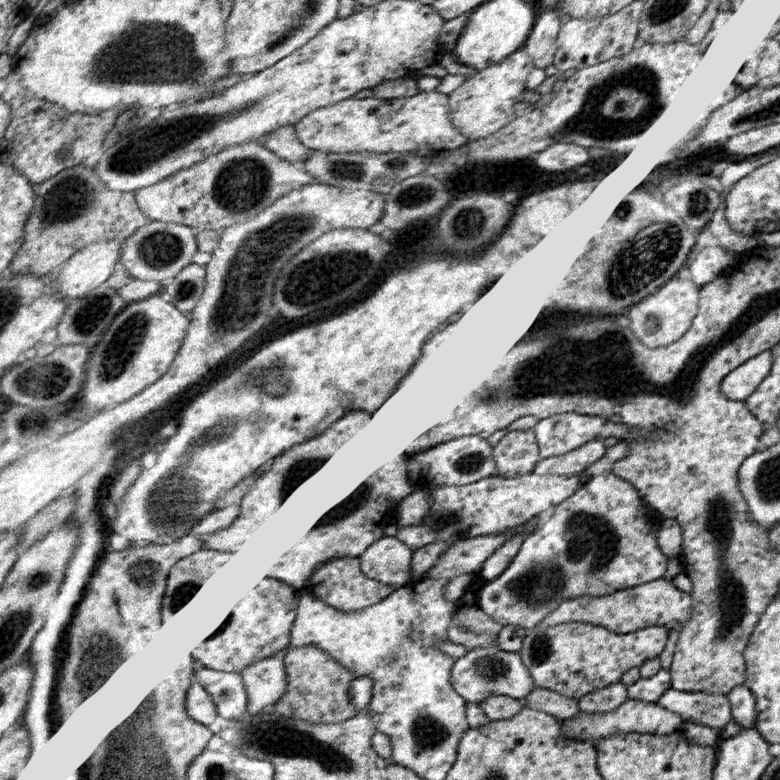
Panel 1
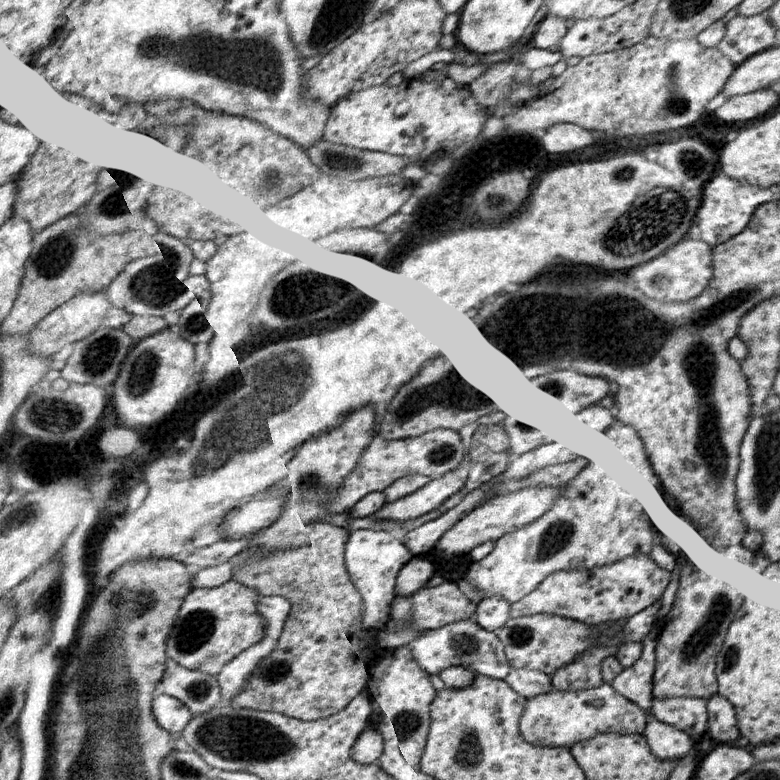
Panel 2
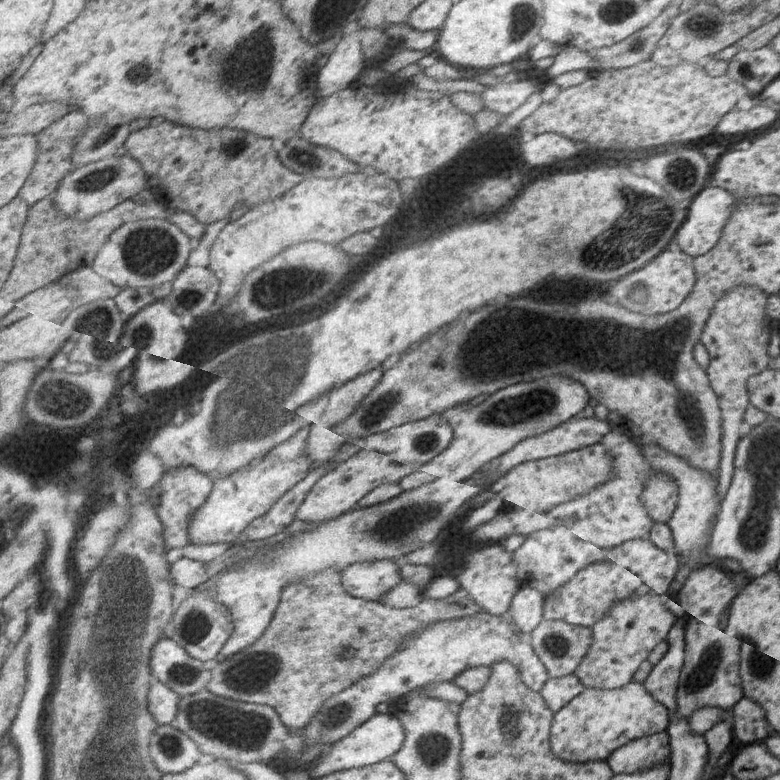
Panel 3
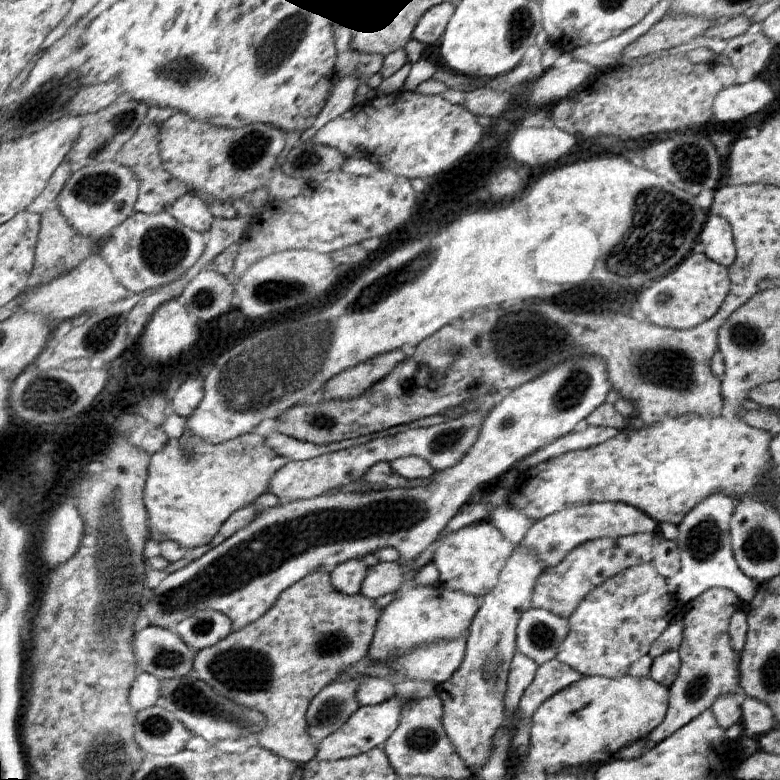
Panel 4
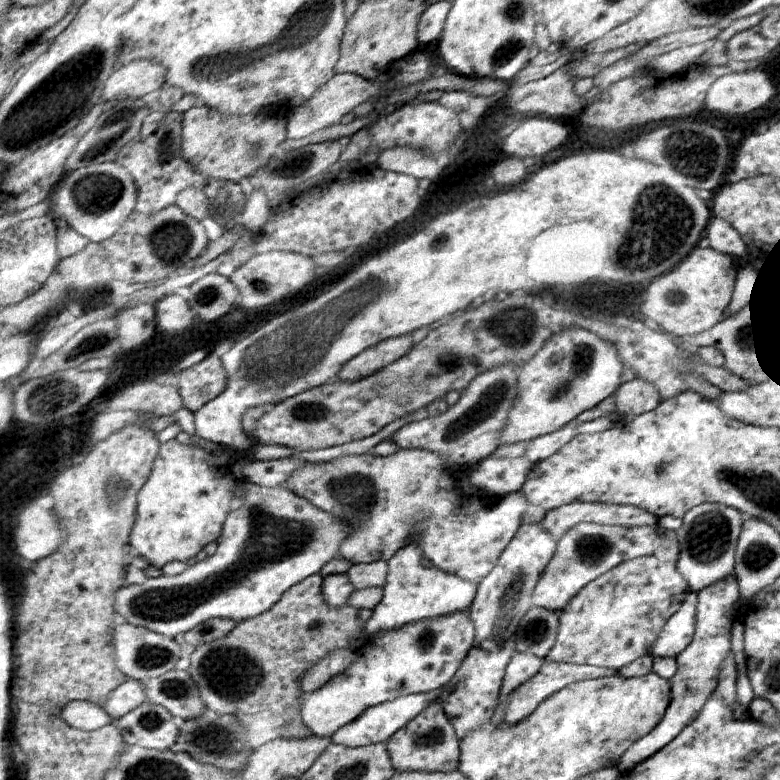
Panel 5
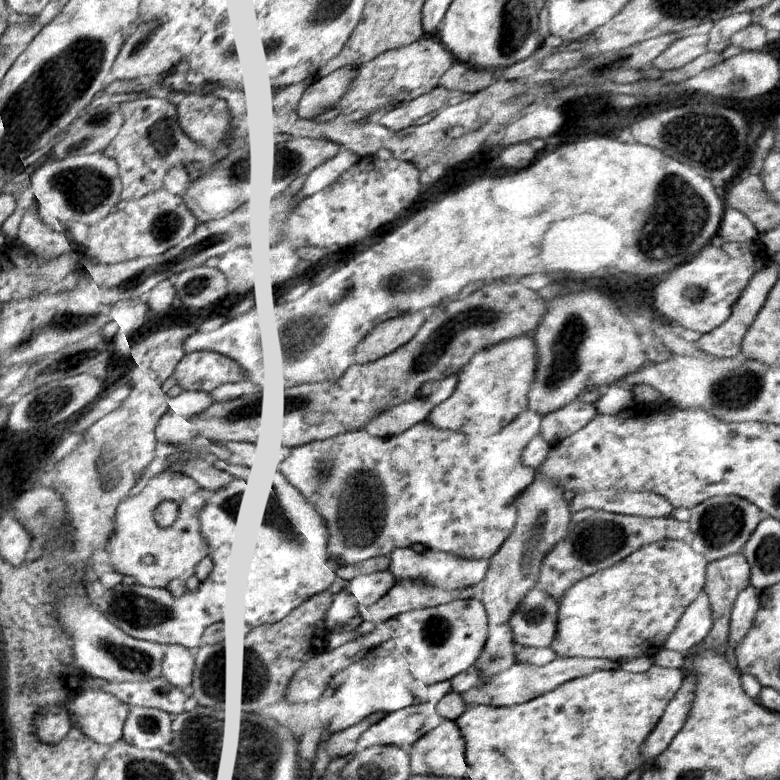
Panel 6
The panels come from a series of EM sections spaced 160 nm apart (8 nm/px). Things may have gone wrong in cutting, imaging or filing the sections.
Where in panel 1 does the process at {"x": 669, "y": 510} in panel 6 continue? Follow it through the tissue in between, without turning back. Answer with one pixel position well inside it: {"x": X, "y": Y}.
{"x": 602, "y": 539}

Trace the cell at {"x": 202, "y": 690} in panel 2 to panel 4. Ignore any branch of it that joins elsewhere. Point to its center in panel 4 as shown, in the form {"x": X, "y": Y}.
{"x": 159, "y": 651}

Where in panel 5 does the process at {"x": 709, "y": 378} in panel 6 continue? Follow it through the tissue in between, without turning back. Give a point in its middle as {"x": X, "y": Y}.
{"x": 773, "y": 404}

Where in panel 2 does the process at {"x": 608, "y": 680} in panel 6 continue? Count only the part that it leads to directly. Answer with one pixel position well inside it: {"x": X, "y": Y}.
{"x": 559, "y": 720}

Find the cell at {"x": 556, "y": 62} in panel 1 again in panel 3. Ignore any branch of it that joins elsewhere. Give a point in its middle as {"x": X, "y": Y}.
{"x": 638, "y": 49}

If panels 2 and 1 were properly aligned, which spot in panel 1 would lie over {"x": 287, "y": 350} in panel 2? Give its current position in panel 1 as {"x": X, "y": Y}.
{"x": 279, "y": 338}

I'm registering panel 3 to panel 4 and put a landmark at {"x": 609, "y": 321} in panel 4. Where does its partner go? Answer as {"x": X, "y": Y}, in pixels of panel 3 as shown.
{"x": 592, "y": 310}

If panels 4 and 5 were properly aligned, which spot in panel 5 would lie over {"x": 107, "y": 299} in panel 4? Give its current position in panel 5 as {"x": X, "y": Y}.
{"x": 107, "y": 299}

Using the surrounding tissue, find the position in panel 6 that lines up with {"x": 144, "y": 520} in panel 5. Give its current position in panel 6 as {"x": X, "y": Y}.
{"x": 137, "y": 527}

